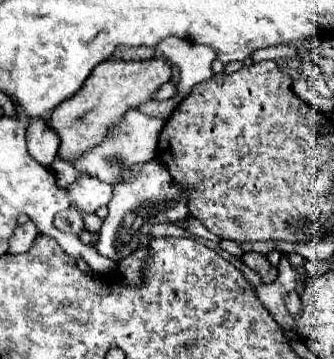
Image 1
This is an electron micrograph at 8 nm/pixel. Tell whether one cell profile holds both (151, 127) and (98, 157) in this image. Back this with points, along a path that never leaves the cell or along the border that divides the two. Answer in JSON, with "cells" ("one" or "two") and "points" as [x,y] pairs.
{"cells":"one","points":[[125,143]]}

